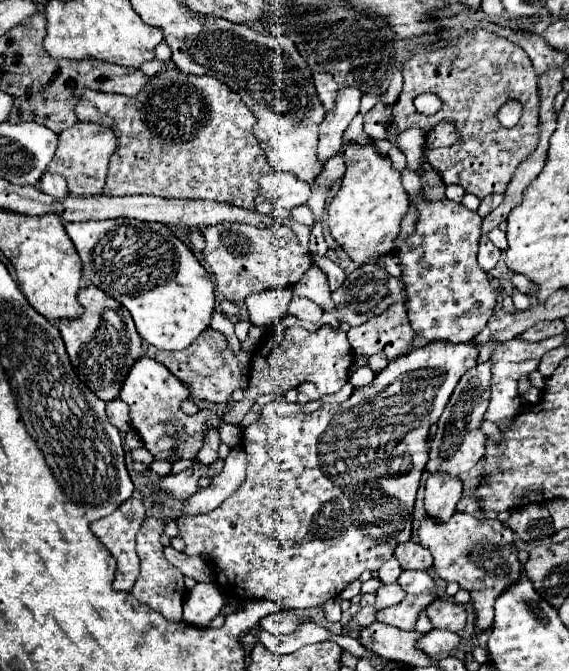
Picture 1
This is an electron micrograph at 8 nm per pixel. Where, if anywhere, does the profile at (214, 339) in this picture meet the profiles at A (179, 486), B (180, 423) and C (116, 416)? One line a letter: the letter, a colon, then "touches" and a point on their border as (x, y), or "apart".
A: apart
B: touches (171, 372)
C: apart

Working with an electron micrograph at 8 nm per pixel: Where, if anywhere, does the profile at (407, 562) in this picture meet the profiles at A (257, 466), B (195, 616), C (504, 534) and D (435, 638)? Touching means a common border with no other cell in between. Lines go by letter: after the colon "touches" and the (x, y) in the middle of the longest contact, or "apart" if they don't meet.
A: touches (397, 545)
B: apart
C: touches (430, 552)
D: apart

